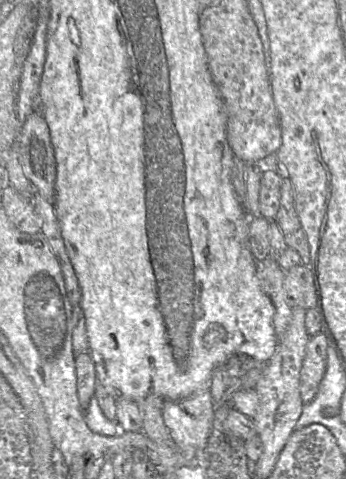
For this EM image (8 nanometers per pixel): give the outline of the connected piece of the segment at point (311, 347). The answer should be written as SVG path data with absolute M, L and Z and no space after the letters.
M325 332L311 336L306 345L300 370L300 395L304 404L310 403L317 394L325 374L329 338Z

